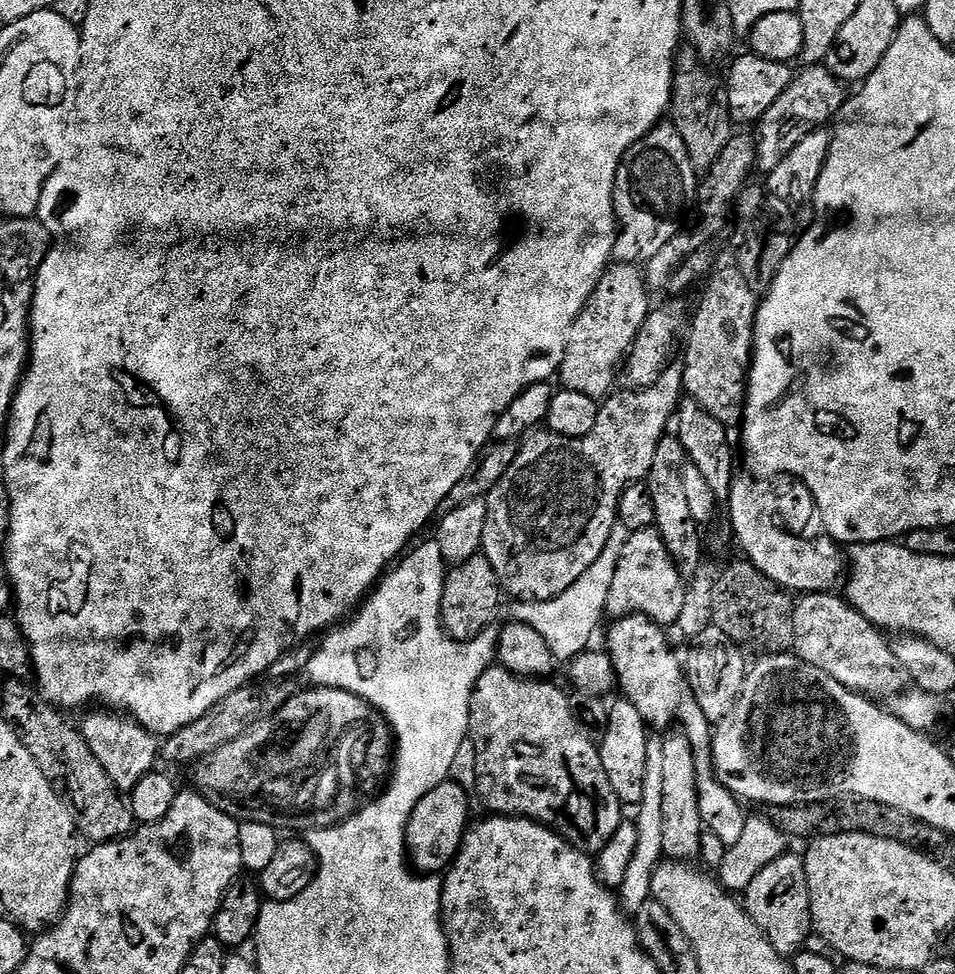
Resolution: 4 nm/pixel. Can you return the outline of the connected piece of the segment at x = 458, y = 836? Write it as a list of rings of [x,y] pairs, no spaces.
[[[445,782],[434,786],[408,816],[406,830],[406,856],[411,867],[420,874],[440,874],[451,869],[453,860],[460,852],[464,833],[470,827],[468,820],[468,796],[460,784]]]

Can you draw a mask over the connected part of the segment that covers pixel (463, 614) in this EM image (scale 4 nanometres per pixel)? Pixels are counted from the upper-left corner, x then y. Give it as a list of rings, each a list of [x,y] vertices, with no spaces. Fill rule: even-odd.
[[[482,554],[470,558],[462,564],[455,565],[444,577],[444,593],[442,594],[442,606],[440,607],[440,621],[444,624],[444,631],[454,640],[461,642],[472,640],[483,632],[489,631],[496,620],[496,611],[500,608],[500,596],[502,589],[498,574],[494,574],[494,566]]]

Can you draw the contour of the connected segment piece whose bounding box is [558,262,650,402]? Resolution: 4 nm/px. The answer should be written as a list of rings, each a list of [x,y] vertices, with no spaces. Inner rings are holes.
[[[616,262],[605,271],[574,326],[570,326],[558,373],[564,388],[586,394],[597,402],[612,395],[618,384],[618,369],[625,363],[634,338],[648,317],[648,295],[648,281],[637,265]]]

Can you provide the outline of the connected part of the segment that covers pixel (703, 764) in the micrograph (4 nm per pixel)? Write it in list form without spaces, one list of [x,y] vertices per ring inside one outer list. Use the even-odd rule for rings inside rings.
[[[623,616],[611,626],[613,628],[608,632],[606,653],[612,660],[615,683],[619,690],[621,688],[624,691],[621,692],[623,699],[638,706],[638,714],[642,714],[645,724],[653,729],[668,728],[675,720],[680,720],[684,727],[681,728],[683,735],[687,736],[694,750],[696,785],[700,791],[698,810],[702,814],[705,829],[722,838],[726,846],[738,842],[746,819],[745,805],[716,777],[716,769],[712,767],[714,728],[694,698],[688,684],[685,661],[672,649],[664,633],[667,631],[649,616]]]

